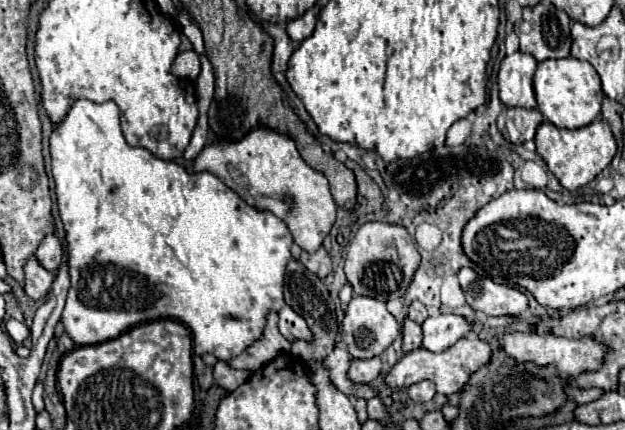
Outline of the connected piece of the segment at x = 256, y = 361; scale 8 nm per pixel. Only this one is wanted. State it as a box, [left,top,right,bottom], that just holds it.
[228,311,290,371]

